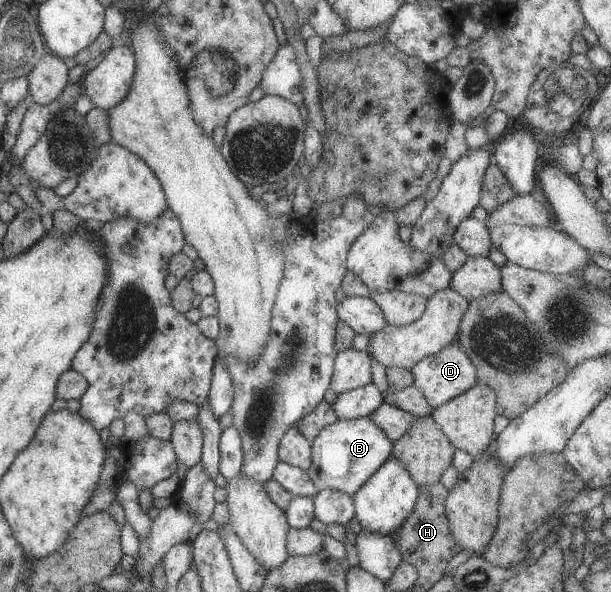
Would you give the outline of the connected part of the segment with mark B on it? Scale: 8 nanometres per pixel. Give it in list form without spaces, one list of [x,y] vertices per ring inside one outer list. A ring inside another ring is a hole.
[[[368,417],[352,420],[336,419],[332,424],[323,427],[311,442],[312,463],[306,469],[308,478],[318,491],[329,488],[350,496],[392,453],[392,443]]]

